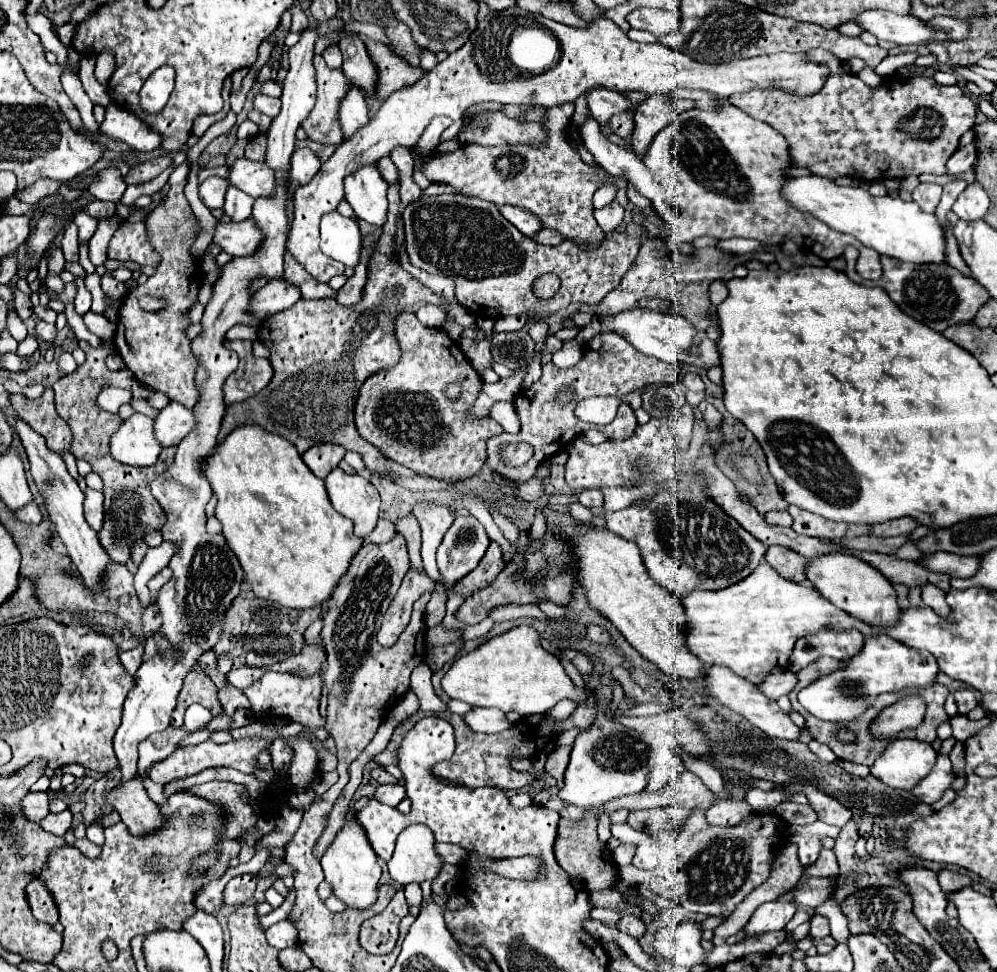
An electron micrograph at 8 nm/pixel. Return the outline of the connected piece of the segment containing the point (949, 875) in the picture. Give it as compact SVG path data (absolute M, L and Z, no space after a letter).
M942 870L938 874L938 880L940 880L940 886L946 894L952 894L956 890L962 890L964 886L972 886L972 880L964 874L958 874L958 872L952 872L952 870Z

